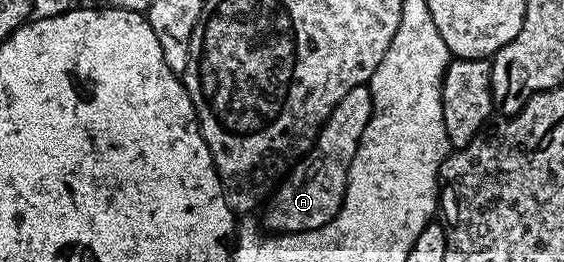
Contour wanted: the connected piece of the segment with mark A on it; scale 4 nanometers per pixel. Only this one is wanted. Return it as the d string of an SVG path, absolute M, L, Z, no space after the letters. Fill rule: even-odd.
M359 85L346 91L338 107L330 111L312 149L288 170L286 176L267 198L263 206L264 221L262 217L265 230L276 235L309 233L312 229L321 229L336 218L346 195L348 168L358 151L362 131L366 131L366 123L370 123L371 114L372 91L368 85Z

